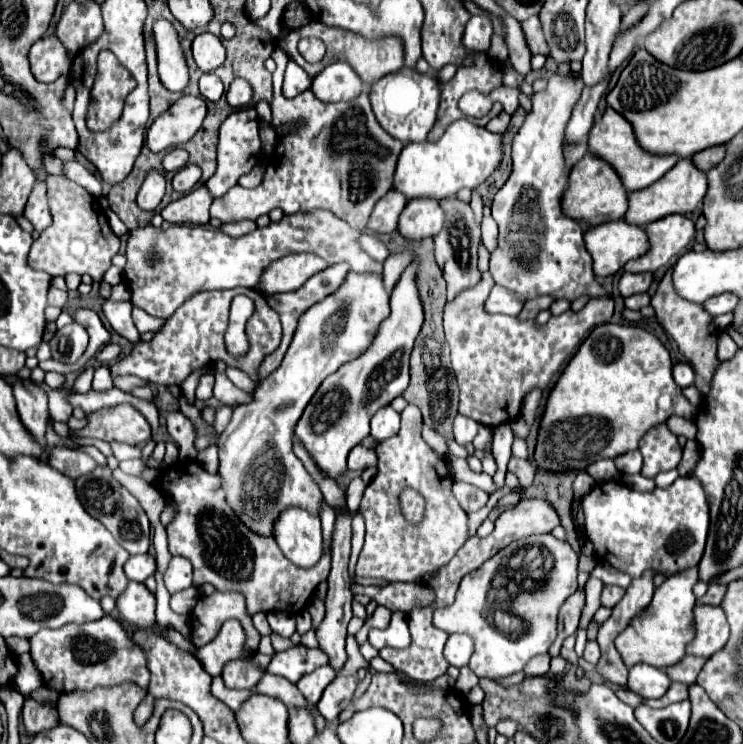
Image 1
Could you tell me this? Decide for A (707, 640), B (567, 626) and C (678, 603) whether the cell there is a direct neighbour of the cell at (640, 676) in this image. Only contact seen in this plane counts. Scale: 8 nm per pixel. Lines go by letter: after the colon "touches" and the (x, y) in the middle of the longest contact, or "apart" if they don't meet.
A: apart
B: apart
C: touches (648, 664)

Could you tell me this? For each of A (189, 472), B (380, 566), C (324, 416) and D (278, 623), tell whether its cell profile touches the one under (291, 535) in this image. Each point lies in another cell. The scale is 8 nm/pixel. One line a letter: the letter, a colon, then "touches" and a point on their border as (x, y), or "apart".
A: touches (290, 559)
B: apart
C: apart
D: apart

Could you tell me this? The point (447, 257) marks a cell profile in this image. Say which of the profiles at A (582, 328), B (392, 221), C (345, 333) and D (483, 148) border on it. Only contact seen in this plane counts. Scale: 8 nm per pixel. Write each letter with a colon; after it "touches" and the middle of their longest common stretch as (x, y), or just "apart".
A: touches (465, 290)
B: apart
C: apart
D: touches (447, 198)

